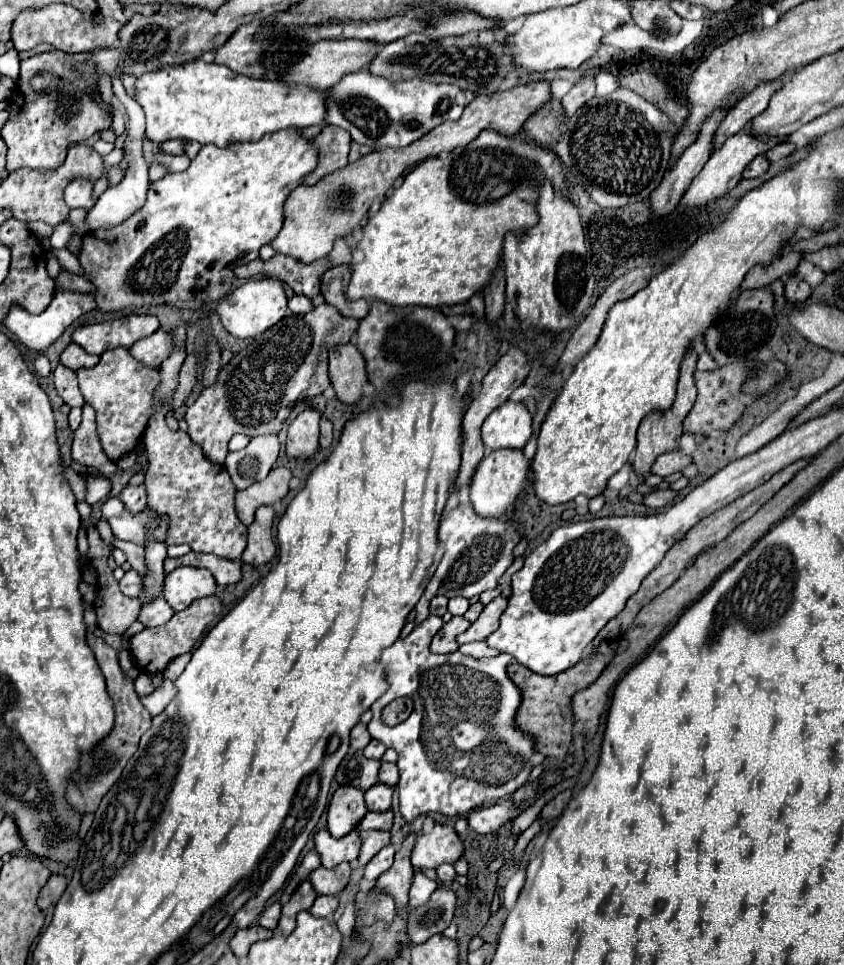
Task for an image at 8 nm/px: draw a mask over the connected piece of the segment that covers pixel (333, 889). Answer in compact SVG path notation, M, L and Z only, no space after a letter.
M325 867L315 869L309 875L309 881L313 883L319 895L337 895L349 885L349 877L341 875L339 869L325 869Z

